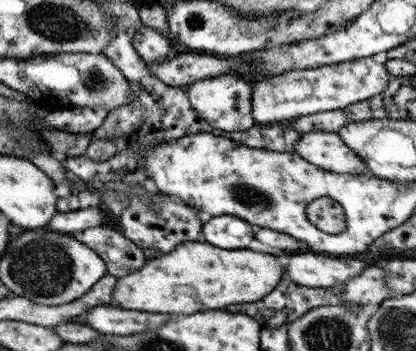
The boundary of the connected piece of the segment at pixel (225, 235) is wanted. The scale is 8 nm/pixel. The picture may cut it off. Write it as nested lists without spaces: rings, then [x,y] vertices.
[[[212,217],[202,225],[207,243],[221,249],[245,249],[253,239],[253,227],[238,217]]]

